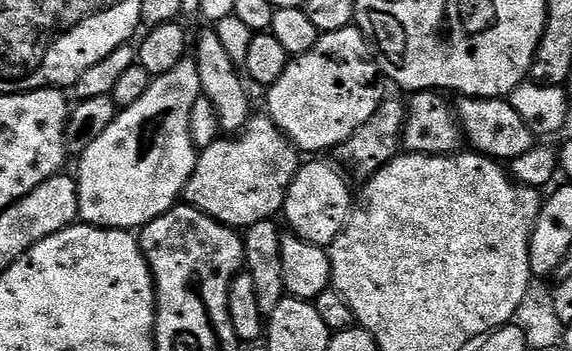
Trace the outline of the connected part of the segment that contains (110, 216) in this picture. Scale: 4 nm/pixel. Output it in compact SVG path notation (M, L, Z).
M185 59L178 63L178 67L174 67L174 71L166 71L166 75L153 79L146 91L146 95L142 95L142 99L138 99L138 103L134 103L130 107L120 109L117 112L114 123L110 123L110 127L106 127L106 131L102 131L102 135L98 135L98 139L94 139L94 143L90 143L90 147L86 147L86 151L79 154L78 161L80 161L80 166L74 170L76 186L78 187L79 220L83 224L97 225L100 229L139 231L144 226L149 225L154 219L158 219L158 215L170 211L173 205L181 200L186 183L196 166L196 158L198 156L196 144L190 139L190 111L194 111L194 103L198 103L201 95L200 76L198 75L196 62L192 59Z

